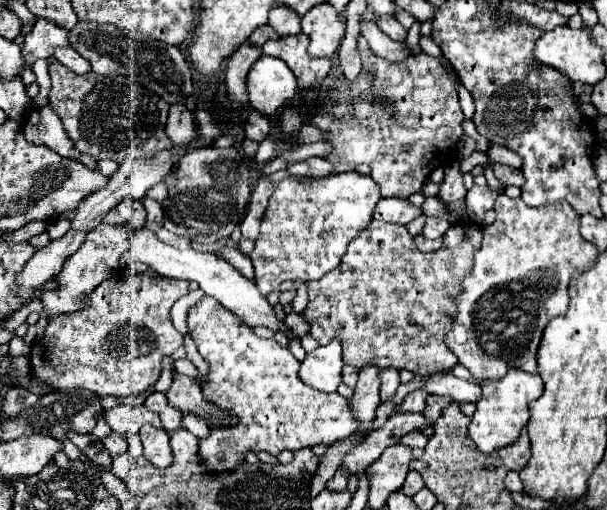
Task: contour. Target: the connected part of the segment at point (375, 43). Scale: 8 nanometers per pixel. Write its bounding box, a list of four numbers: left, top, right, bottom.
[361,21,409,61]

